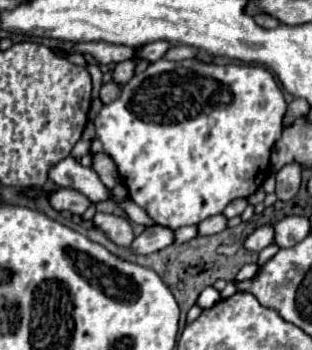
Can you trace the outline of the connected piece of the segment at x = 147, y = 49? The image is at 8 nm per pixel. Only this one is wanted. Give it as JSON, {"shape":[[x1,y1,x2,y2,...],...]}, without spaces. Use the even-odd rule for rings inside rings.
{"shape":[[155,41,155,43,147,43,145,47,137,49,135,55,141,57,141,59,145,59,145,61,157,61,157,59,161,59,161,57,165,55,165,51,167,51,169,47,171,47,171,45,165,43,165,41]]}

